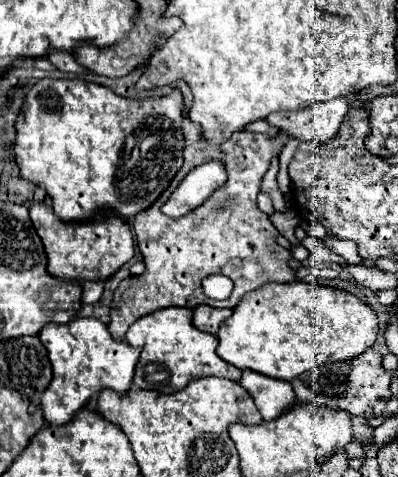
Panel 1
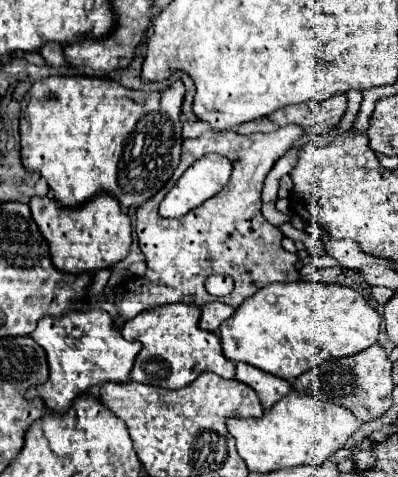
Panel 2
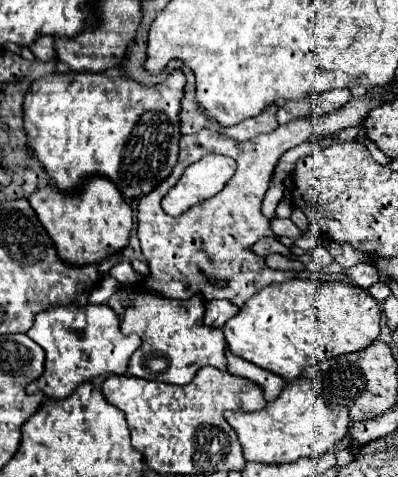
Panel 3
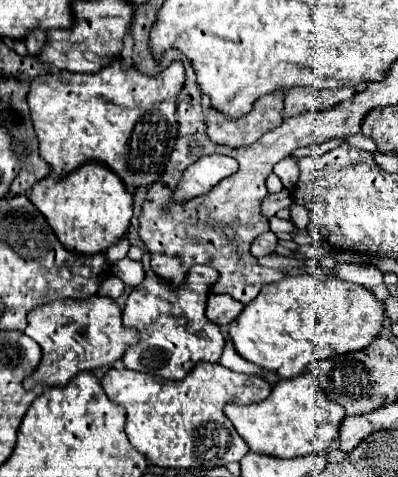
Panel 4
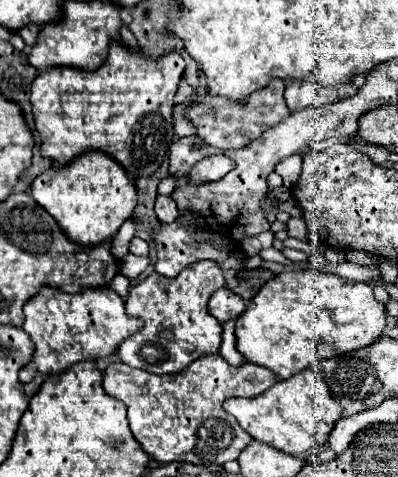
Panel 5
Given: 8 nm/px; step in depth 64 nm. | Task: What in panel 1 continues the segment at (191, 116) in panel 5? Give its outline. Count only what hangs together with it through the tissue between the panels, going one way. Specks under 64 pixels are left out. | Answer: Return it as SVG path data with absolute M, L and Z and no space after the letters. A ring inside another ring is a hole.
M256 120L256 122L248 124L244 130L246 130L246 132L268 134L268 136L278 134L278 130L276 130L276 128L272 128L272 126L270 126L266 120Z

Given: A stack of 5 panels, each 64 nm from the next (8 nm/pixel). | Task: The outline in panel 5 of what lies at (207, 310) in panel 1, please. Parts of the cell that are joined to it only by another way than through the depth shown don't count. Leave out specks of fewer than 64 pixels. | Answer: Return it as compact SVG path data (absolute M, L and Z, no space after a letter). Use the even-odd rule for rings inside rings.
M220 288L212 294L208 310L214 318L218 318L220 322L226 322L230 318L240 316L246 310L246 302L242 296L238 296L230 288Z

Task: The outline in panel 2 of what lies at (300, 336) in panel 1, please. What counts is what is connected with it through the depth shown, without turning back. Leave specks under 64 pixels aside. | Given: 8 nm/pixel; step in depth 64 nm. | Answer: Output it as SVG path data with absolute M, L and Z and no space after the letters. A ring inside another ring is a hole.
M320 282L268 284L220 326L222 350L228 360L252 364L278 378L298 378L302 372L342 356L352 356L376 344L380 316L370 300L354 288Z

